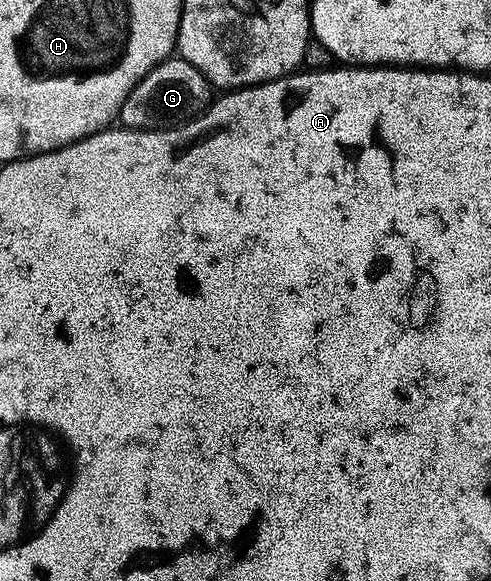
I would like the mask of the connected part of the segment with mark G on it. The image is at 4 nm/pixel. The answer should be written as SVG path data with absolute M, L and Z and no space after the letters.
M170 57L147 73L131 89L131 93L123 101L119 123L131 131L163 131L166 127L189 123L205 114L215 98L213 84L191 65L180 57Z

